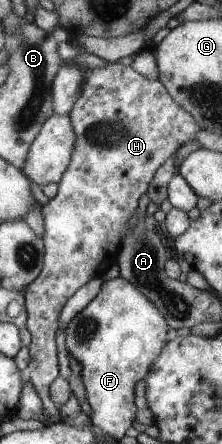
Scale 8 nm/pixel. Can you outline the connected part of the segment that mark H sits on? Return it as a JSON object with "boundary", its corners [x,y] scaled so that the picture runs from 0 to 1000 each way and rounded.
{"boundary":[[[491,140],[459,155],[378,158],[378,171],[387,182],[365,216],[306,257],[347,309],[324,365],[261,410],[266,432],[189,466],[207,554],[198,604],[180,622],[104,655],[126,707],[117,736],[140,750],[140,813],[122,827],[122,854],[149,863],[189,901],[194,928],[171,948],[198,959],[279,944],[266,917],[225,899],[230,863],[270,847],[257,782],[270,705],[401,631],[455,624],[505,601],[505,590],[536,577],[550,541],[595,520],[577,505],[622,480],[626,448],[667,435],[707,381],[914,293],[860,255],[757,209],[752,196],[716,178],[653,176],[586,149],[568,151],[532,140]]]}

